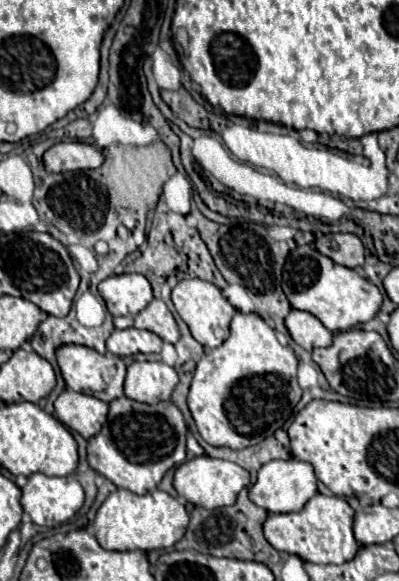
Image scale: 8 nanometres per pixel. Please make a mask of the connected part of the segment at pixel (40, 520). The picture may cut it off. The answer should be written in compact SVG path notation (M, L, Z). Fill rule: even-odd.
M32 473L22 489L20 503L36 525L56 527L78 513L84 505L84 491L74 475L48 477Z

